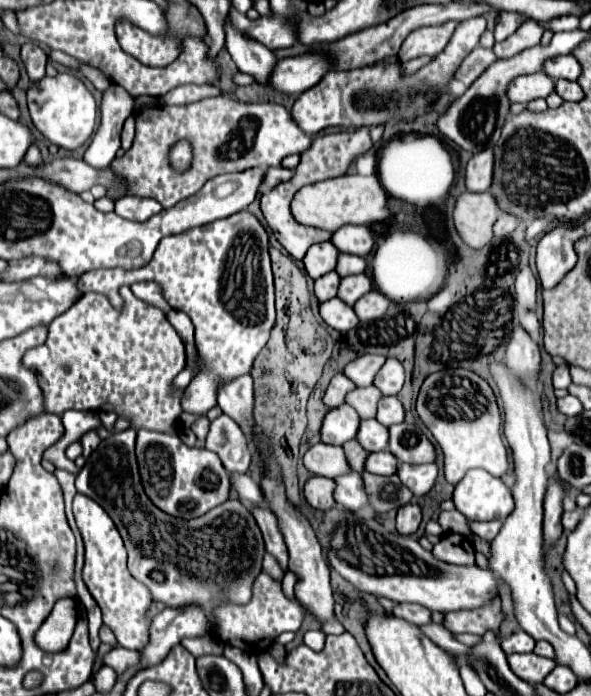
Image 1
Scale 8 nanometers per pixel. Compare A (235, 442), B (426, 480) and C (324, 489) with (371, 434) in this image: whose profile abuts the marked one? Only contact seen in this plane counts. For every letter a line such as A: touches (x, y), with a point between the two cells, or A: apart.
A: apart
B: apart
C: apart

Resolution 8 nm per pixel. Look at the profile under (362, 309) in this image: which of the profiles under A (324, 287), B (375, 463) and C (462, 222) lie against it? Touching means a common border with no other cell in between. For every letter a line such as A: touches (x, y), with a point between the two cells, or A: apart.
A: apart
B: apart
C: apart

